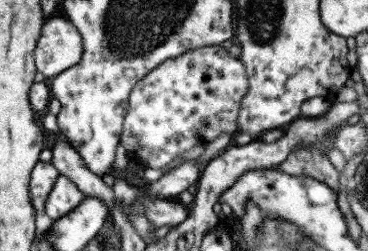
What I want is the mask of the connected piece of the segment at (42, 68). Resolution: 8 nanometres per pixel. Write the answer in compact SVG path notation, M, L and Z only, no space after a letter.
M49 17L40 28L33 62L35 70L47 81L76 65L82 55L82 36L63 17Z

